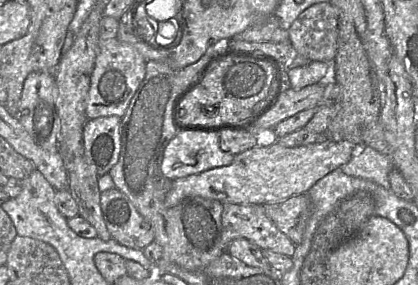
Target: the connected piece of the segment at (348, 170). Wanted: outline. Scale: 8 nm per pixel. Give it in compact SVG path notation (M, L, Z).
M363 146L363 149L357 147L352 159L340 168L349 176L373 181L384 188L391 187L389 176L394 168L393 158L372 147Z

